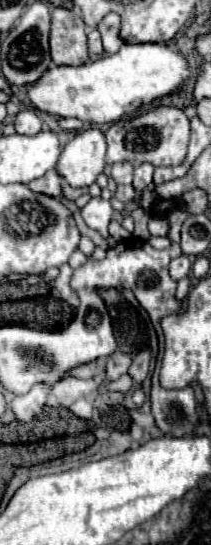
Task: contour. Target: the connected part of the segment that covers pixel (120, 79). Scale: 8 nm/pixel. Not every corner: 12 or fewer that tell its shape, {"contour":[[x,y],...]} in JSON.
{"contour":[[124,43],[52,65],[28,99],[102,125],[180,89],[186,57]]}

